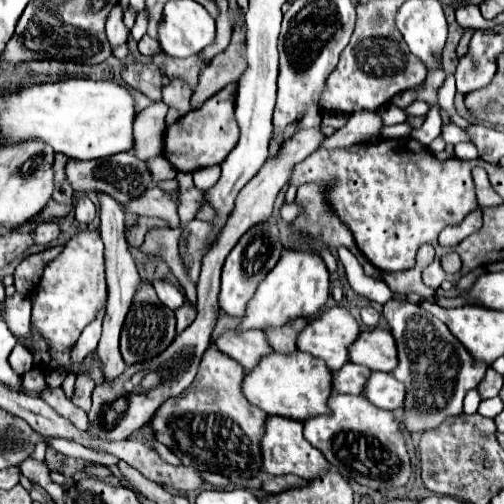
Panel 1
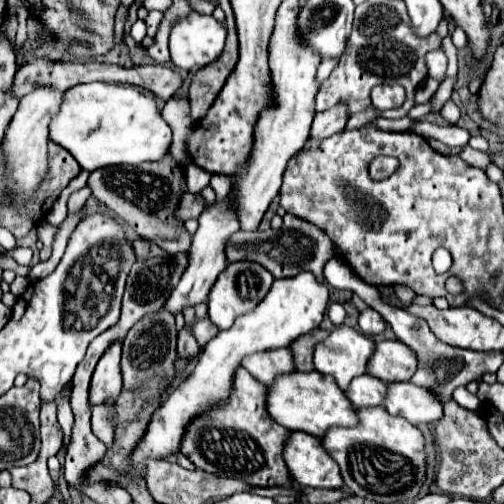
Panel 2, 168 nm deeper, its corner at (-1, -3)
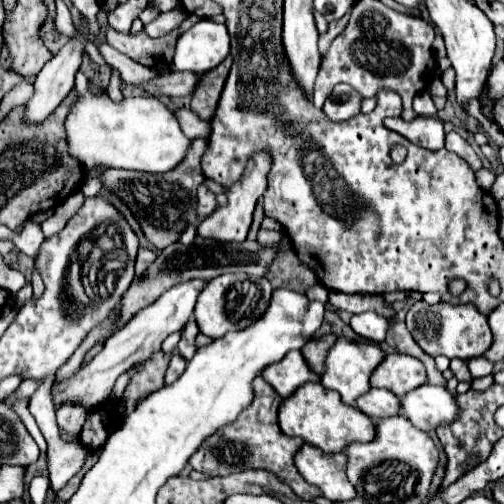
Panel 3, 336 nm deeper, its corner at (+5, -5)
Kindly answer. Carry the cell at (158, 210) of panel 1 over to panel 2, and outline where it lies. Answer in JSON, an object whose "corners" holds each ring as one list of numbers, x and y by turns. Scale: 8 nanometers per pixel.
{"corners":[[185,192,181,198,179,198,179,206,175,208,175,218,179,220,189,220,189,218,199,218,199,214,203,212,203,198,201,196,193,196,189,192]]}

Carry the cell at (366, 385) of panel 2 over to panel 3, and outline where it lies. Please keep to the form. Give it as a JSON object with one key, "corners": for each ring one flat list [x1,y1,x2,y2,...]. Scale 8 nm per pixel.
{"corners":[[371,388,365,396,357,400,357,408,365,412,369,418,385,418,385,416,397,416,401,414,401,400,383,388]]}

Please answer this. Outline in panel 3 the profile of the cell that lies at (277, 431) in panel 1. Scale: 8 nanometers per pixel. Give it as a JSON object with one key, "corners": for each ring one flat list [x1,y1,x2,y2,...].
{"corners":[[305,444,297,456,295,466,301,476,319,486,331,502,345,502,357,496,353,484,345,476,345,454,325,454,323,450]]}

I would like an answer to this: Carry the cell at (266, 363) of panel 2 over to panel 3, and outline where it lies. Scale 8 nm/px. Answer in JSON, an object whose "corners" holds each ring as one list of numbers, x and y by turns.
{"corners":[[289,352,279,364,271,364,261,372,261,376,283,396,291,396,301,384,317,382,319,376,305,364,301,352]]}

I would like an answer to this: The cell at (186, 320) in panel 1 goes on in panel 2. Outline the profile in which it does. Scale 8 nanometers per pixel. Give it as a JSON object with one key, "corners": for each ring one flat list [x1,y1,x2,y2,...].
{"corners":[[185,326,181,332,179,332,179,344,177,344,177,354,179,356,187,356,187,358,195,358,199,352,199,344,193,336,193,332]]}

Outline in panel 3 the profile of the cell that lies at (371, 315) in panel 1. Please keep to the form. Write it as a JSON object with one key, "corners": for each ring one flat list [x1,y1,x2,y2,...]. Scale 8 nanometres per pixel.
{"corners":[[363,312,355,314,351,318,351,328,361,336,371,342,383,342,387,334,387,318,379,316,377,312]]}

